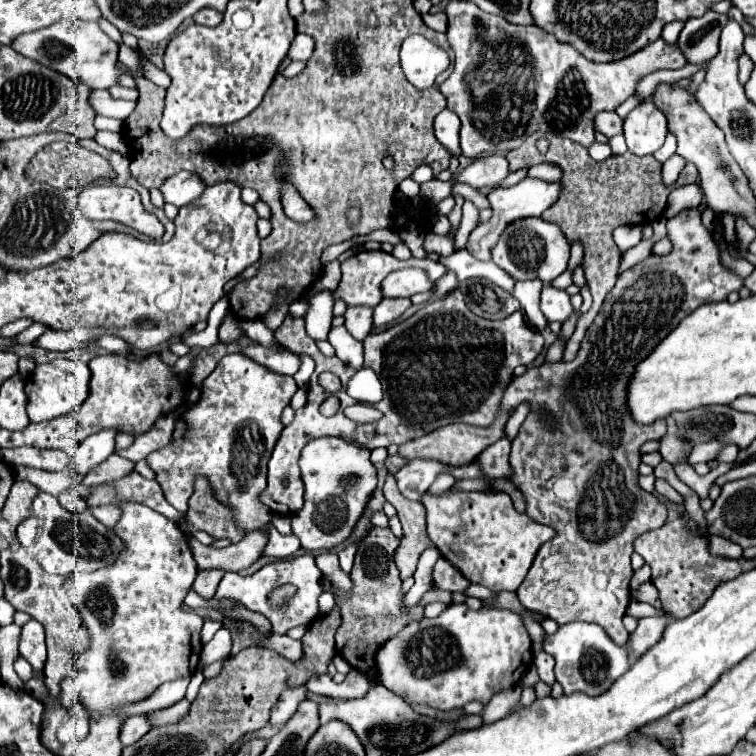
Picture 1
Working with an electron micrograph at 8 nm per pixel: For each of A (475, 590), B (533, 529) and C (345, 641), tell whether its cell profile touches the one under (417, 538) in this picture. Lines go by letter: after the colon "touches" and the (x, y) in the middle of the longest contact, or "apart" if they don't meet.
A: apart
B: touches (425, 523)
C: touches (396, 563)

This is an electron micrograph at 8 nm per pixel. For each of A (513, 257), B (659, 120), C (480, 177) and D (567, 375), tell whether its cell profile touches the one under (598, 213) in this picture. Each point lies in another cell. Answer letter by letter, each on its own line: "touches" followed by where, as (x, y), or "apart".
A: touches (558, 226)
B: touches (639, 155)
C: touches (507, 161)
D: touches (579, 345)

